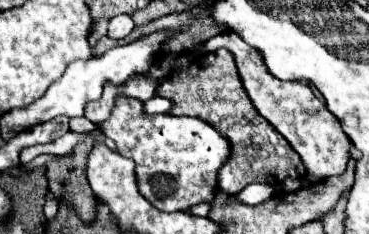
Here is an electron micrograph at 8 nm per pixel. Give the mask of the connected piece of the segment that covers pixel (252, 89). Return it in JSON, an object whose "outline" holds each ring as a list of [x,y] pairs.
{"outline":[[[235,32],[219,34],[205,44],[206,53],[213,52],[217,48],[227,48],[235,56],[235,62],[239,66],[239,76],[243,78],[243,86],[251,102],[255,104],[255,108],[259,108],[259,114],[263,114],[263,118],[267,118],[277,128],[277,132],[281,132],[283,138],[287,138],[293,150],[303,158],[303,164],[307,166],[309,174],[307,178],[323,180],[345,172],[349,162],[349,150],[353,144],[349,136],[343,132],[341,122],[327,110],[325,102],[313,94],[309,84],[299,80],[285,82],[271,76],[259,50],[247,46],[247,42]]]}

